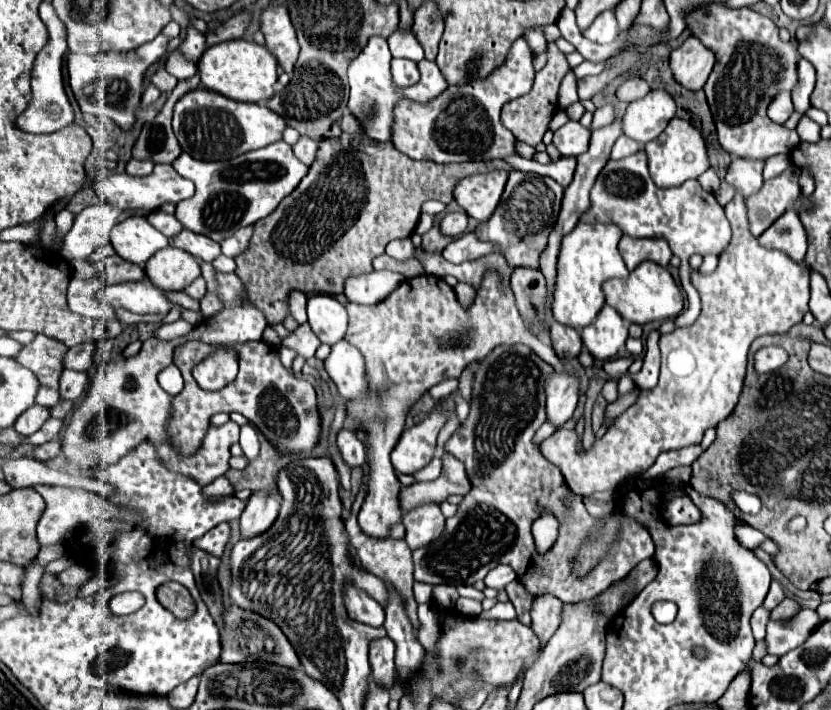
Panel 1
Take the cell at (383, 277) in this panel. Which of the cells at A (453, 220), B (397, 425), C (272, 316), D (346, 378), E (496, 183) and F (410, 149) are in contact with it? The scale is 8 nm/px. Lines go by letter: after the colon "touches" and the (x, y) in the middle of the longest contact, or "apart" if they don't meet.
A: apart
B: touches (381, 300)
C: touches (352, 275)
D: apart
E: apart
F: apart

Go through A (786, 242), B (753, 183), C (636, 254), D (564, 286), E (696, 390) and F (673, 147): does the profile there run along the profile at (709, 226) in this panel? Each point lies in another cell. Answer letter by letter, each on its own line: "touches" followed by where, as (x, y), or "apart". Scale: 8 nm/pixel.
A: apart
B: apart
C: touches (651, 238)
D: touches (603, 223)
E: touches (701, 302)
F: touches (654, 181)

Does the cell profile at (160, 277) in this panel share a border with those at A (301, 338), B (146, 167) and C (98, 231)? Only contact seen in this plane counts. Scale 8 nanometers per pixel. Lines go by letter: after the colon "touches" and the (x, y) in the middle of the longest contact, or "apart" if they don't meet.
A: apart
B: apart
C: apart

